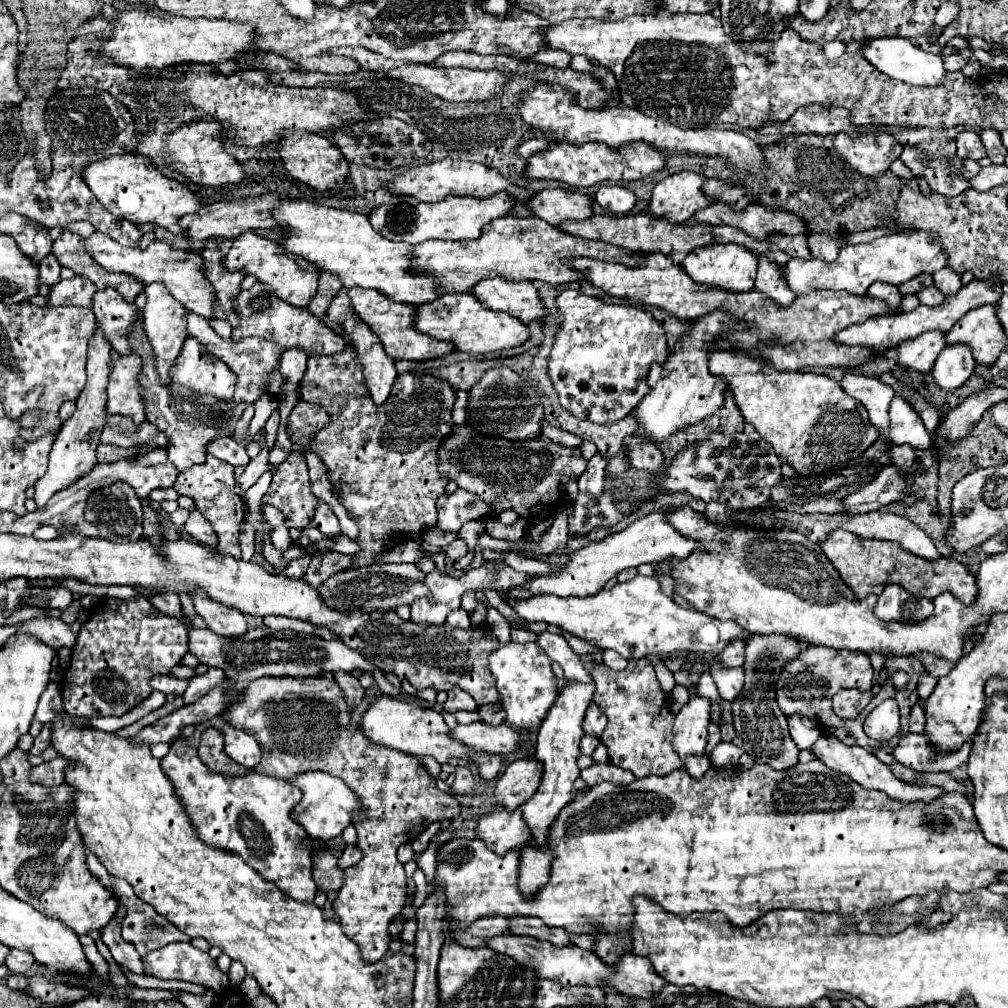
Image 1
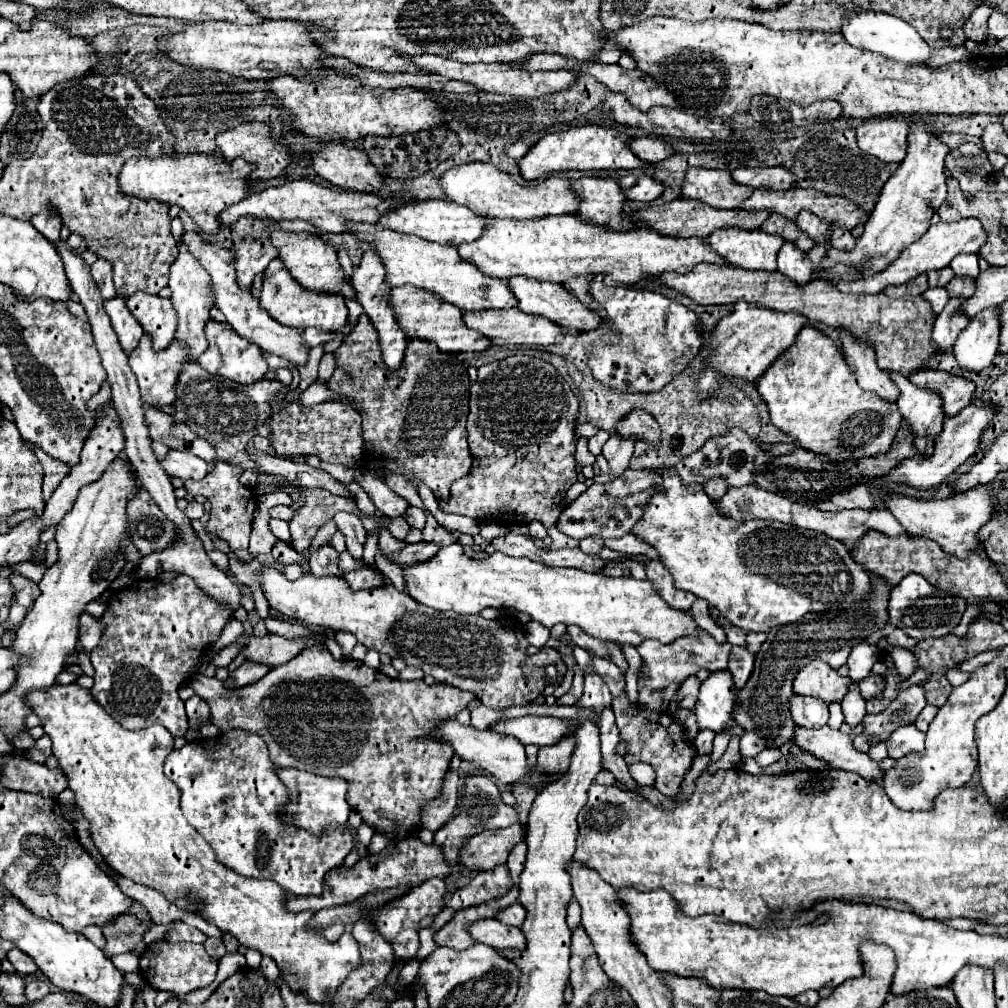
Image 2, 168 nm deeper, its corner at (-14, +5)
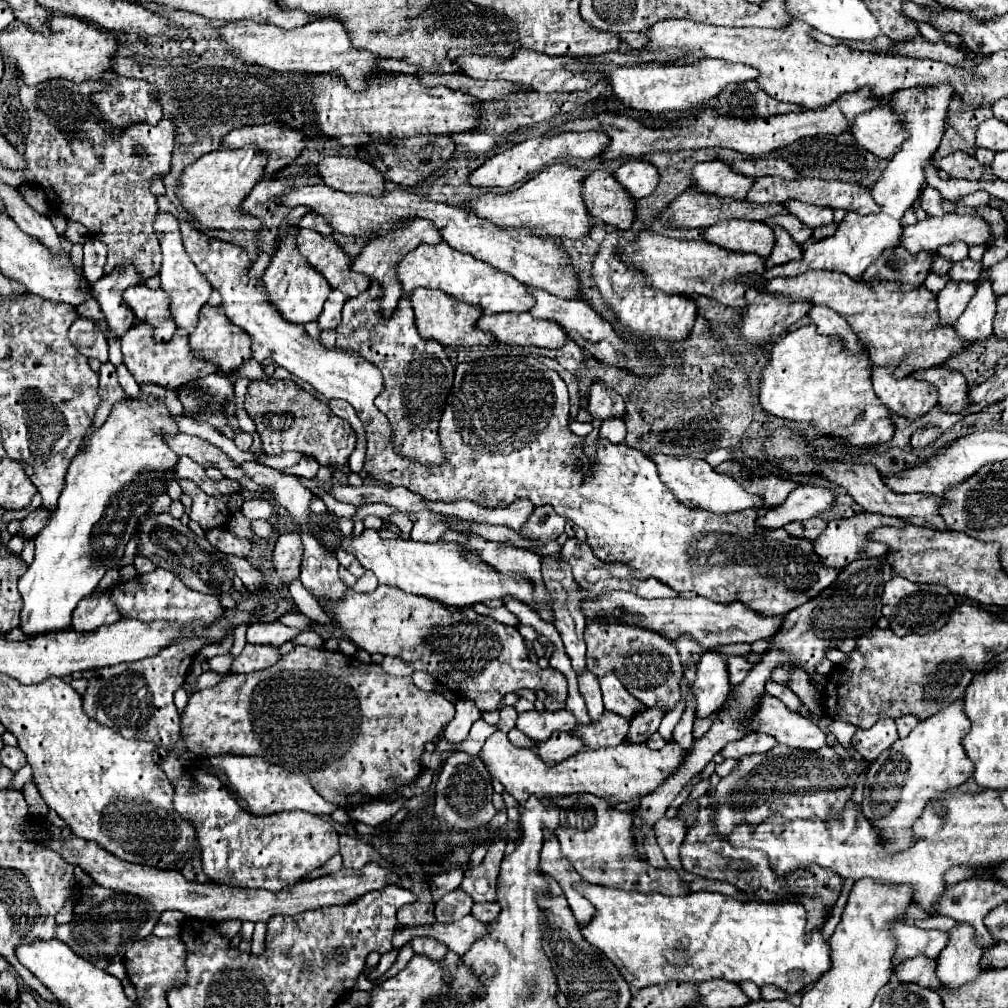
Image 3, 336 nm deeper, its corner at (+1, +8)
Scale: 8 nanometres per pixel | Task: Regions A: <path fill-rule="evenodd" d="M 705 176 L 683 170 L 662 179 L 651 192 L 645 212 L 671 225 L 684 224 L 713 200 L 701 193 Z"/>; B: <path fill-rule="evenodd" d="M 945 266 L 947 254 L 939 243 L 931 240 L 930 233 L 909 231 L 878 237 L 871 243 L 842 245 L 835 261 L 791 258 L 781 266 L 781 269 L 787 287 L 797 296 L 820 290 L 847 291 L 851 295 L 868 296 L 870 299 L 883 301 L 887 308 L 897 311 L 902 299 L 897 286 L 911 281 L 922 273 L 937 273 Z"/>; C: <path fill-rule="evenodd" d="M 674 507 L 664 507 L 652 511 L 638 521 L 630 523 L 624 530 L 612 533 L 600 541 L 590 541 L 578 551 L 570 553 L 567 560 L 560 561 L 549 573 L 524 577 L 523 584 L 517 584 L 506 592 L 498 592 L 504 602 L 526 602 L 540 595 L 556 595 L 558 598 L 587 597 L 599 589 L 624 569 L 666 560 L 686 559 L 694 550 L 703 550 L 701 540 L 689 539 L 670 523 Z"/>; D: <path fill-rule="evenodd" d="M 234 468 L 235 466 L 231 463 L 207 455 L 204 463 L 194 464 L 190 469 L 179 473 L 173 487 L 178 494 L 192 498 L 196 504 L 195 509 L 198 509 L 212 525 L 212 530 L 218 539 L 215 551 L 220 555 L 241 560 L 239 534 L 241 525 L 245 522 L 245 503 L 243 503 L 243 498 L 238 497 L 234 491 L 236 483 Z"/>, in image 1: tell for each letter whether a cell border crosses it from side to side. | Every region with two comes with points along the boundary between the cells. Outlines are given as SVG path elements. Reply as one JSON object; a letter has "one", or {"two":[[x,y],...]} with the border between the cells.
{"A":"one","B":{"two":[[896,286],[888,282],[877,281],[867,289],[867,295]]},"C":"one","D":"one"}

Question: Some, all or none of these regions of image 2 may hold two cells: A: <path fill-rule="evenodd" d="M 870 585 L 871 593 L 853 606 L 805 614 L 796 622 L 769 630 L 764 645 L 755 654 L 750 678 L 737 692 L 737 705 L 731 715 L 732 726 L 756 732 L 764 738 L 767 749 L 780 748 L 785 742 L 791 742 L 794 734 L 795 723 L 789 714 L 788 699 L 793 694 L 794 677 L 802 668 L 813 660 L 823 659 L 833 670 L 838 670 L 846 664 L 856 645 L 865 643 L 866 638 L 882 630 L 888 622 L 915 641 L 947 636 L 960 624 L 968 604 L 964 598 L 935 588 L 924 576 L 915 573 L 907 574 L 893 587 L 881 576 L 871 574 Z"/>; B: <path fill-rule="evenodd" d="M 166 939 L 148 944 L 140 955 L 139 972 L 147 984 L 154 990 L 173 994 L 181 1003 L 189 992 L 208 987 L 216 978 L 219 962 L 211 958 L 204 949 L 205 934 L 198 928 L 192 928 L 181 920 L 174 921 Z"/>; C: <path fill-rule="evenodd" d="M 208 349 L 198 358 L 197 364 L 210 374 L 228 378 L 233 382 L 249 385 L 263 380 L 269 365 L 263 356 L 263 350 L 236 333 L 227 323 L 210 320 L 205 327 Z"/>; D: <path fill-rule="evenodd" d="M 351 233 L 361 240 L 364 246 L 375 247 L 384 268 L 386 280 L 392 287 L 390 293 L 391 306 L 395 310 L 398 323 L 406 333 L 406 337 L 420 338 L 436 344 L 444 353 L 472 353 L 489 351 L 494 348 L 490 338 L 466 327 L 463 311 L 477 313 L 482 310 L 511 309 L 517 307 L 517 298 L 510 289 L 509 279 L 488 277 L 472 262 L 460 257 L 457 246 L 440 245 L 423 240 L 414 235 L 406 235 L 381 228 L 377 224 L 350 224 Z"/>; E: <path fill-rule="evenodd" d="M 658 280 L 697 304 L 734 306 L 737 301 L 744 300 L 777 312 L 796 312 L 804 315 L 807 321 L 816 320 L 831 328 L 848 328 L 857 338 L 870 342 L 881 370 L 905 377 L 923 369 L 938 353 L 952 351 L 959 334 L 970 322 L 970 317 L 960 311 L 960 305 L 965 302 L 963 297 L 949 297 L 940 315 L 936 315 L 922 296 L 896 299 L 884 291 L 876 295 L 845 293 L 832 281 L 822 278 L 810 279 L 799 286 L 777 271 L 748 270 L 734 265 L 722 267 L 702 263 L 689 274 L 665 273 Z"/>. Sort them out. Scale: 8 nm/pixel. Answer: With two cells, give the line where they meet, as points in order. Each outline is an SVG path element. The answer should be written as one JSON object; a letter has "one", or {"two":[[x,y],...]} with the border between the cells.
{"A":{"two":[[893,587],[888,598],[887,611],[889,621]]},"B":{"two":[[166,937],[172,942],[191,941],[203,944]]},"C":"one","D":{"two":[[392,287],[411,283],[435,293],[445,301],[449,301],[463,310]]},"E":{"two":[[937,315],[933,323],[931,337],[940,352]]}}

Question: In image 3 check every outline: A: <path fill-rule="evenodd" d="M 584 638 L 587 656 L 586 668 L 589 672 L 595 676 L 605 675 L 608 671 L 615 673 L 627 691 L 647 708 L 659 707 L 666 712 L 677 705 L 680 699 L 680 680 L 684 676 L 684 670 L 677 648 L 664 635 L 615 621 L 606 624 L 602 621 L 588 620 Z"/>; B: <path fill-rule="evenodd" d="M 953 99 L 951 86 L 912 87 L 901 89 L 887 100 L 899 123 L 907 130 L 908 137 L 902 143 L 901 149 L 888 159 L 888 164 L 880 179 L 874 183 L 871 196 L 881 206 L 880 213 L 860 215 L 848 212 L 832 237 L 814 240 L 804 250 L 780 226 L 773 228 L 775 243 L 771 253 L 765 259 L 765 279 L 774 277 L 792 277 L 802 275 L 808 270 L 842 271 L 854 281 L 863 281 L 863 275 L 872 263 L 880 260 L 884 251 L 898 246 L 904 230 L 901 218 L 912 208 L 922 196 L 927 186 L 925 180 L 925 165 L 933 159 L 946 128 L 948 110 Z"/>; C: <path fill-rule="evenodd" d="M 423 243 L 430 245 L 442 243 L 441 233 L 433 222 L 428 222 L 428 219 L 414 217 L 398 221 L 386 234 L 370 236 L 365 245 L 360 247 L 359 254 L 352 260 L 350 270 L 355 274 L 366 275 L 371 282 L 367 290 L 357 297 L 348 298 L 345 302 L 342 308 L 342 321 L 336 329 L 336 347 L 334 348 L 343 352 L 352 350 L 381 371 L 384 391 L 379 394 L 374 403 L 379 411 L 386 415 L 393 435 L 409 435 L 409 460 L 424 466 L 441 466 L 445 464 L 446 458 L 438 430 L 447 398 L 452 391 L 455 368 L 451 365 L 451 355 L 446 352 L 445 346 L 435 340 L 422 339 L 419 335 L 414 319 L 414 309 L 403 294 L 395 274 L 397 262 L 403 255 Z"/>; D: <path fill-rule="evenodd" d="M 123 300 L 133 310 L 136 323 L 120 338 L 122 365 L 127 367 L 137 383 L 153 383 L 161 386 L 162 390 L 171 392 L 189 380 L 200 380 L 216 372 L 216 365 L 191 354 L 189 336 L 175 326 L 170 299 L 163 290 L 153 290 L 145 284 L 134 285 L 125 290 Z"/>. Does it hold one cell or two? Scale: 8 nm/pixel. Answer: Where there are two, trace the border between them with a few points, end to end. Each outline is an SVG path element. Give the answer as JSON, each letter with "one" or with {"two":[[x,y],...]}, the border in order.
{"A":"one","B":{"two":[[803,250],[800,258],[788,260],[766,269]]},"C":{"two":[[371,281],[374,280],[381,289],[377,302],[384,317],[388,317],[405,296]]},"D":{"two":[[136,322],[145,322],[151,328],[152,337],[157,342],[167,341],[177,328]]}}

